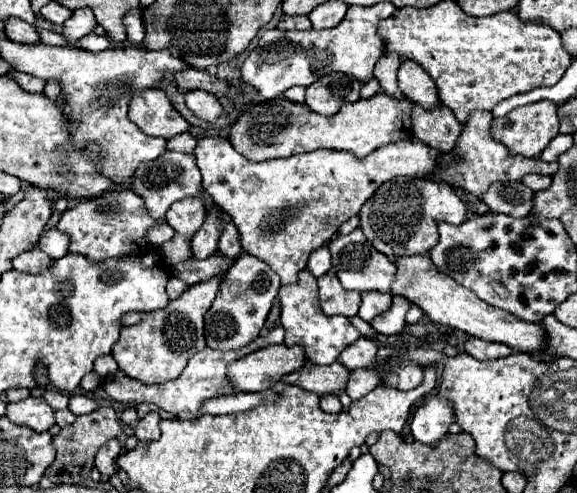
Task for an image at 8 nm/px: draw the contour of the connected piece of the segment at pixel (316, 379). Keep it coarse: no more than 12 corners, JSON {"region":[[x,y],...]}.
{"region":[[340,363],[302,367],[282,381],[316,395],[346,387]]}

